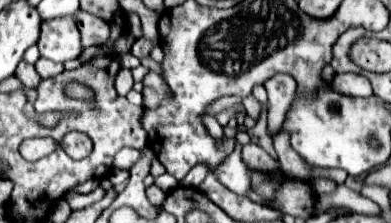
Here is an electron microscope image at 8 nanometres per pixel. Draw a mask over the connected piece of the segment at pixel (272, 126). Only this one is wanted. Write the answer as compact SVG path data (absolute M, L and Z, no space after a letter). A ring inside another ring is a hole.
M274 75L264 83L264 87L268 91L268 131L270 135L276 135L294 99L296 81L290 75Z

